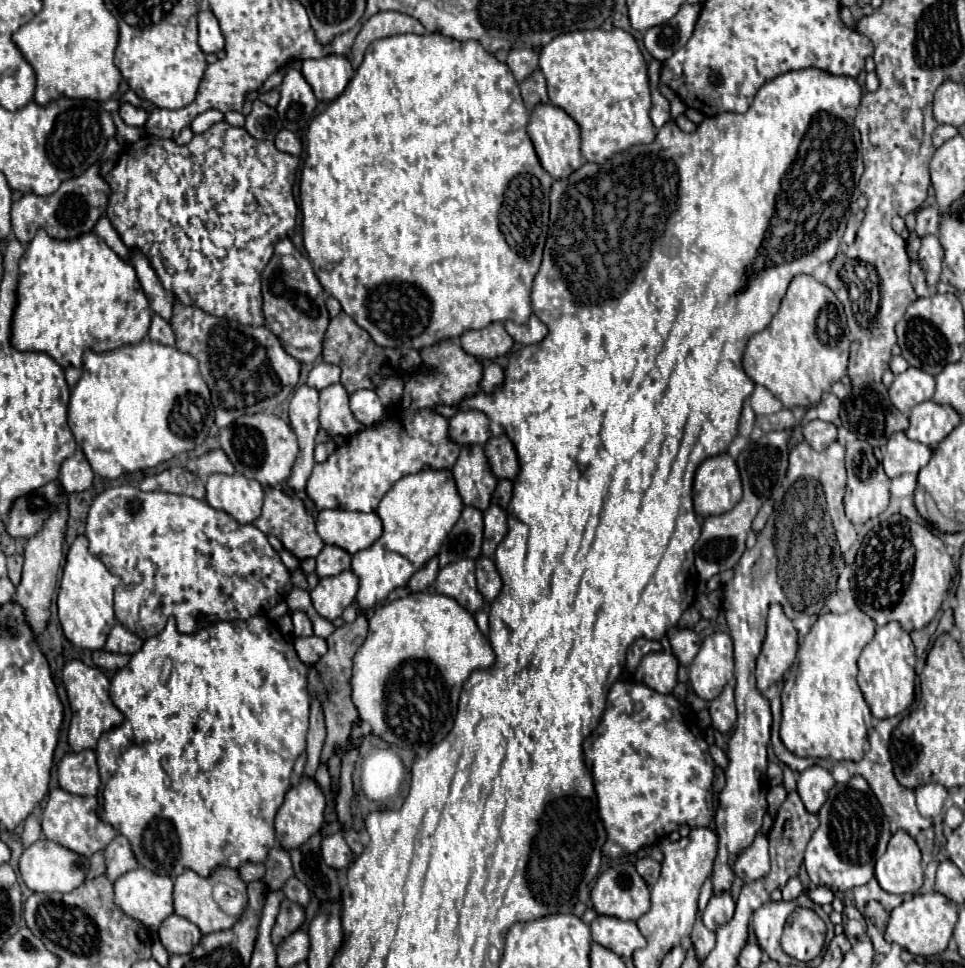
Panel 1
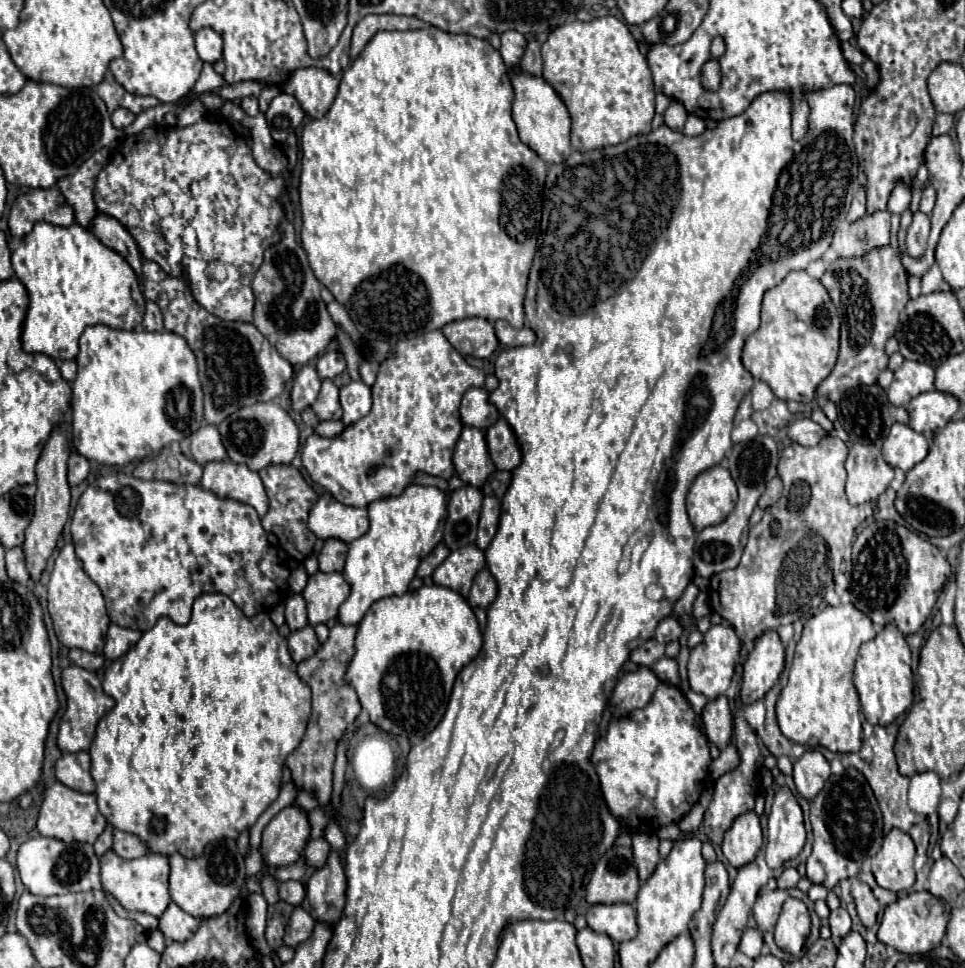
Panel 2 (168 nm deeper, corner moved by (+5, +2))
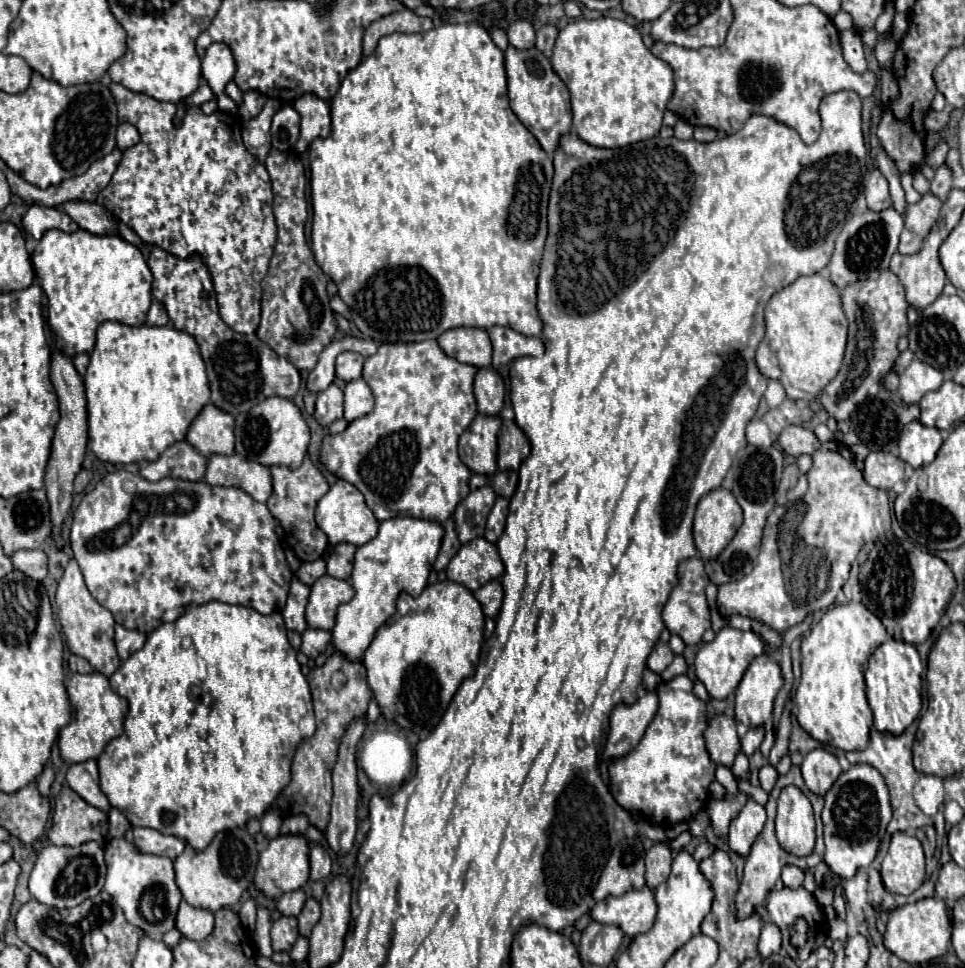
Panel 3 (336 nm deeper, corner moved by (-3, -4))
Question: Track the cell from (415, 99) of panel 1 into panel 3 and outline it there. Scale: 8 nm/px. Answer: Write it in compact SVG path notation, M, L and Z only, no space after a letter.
M443 23L427 33L393 33L379 41L377 49L353 69L341 89L331 99L333 129L329 137L317 137L309 147L311 205L313 231L310 242L315 261L325 275L333 279L339 297L351 307L351 321L379 345L399 341L437 339L453 327L481 327L505 325L521 335L541 335L541 319L537 315L537 275L547 237L547 201L553 179L553 159L547 155L537 139L523 127L523 123L509 109L507 77L503 51L491 41L489 33L477 23Z

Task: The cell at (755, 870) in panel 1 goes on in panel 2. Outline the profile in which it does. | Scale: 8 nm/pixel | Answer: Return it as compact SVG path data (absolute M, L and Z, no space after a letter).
M745 811L727 829L723 839L723 855L733 867L739 869L755 859L761 843L763 837L759 827L759 815L755 811Z

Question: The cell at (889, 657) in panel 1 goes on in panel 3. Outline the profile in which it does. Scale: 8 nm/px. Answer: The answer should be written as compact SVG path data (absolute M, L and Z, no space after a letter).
M891 639L875 649L865 669L865 693L877 731L901 735L915 721L921 711L921 671L919 653L911 643Z

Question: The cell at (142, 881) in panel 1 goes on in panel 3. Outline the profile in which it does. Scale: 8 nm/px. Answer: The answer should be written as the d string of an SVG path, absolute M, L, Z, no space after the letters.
M121 837L107 841L105 863L107 863L105 891L123 909L125 919L129 923L141 927L153 939L161 939L165 931L175 927L175 915L181 903L181 891L175 885L173 861L169 857L137 853L137 849L133 849L133 845L129 845Z

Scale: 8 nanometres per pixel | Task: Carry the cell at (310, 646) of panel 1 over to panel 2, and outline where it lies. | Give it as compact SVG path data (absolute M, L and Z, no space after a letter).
M307 625L299 631L293 631L289 637L289 651L291 651L291 657L295 663L309 659L317 651L317 647L319 647L319 641L317 641L311 625Z

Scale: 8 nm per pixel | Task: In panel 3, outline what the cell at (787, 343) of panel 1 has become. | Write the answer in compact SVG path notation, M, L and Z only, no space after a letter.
M807 275L799 277L793 281L789 287L781 289L775 293L767 307L765 307L765 337L759 343L757 349L757 367L763 377L767 379L777 379L789 399L803 399L803 401L813 401L819 397L819 393L825 389L825 385L837 375L843 353L845 353L845 343L847 343L847 317L841 309L841 297L839 289L823 279L821 275Z

